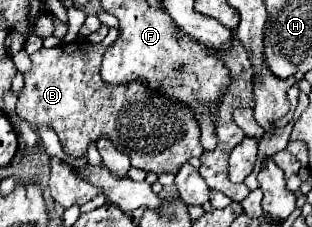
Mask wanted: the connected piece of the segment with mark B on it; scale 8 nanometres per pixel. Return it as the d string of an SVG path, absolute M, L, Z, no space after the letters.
M109 28L107 40L99 44L75 40L35 52L17 100L17 118L35 128L43 124L53 128L69 158L81 158L91 144L97 144L97 138L109 138L117 150L131 158L133 168L177 174L189 158L203 154L197 118L189 106L151 90L145 82L113 86L101 80L101 60L113 34L117 28Z

